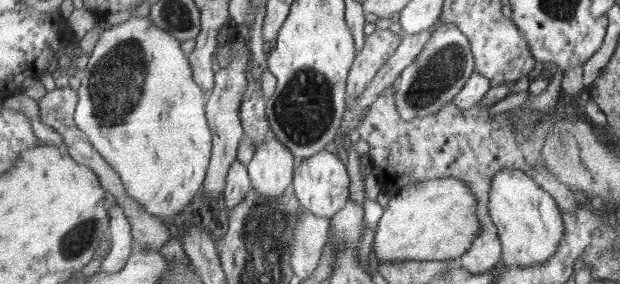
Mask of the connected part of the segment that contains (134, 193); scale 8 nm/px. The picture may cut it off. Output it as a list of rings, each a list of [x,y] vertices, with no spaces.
[[[149,16],[130,17],[123,23],[116,26],[107,27],[101,34],[100,39],[96,42],[90,61],[85,69],[81,70],[80,82],[78,88],[79,100],[74,119],[78,127],[87,133],[89,140],[95,148],[109,160],[109,164],[121,174],[121,180],[127,194],[135,198],[149,214],[161,218],[164,222],[170,224],[173,218],[181,216],[187,208],[193,208],[191,202],[199,194],[199,190],[204,188],[207,172],[210,167],[212,148],[214,147],[214,135],[211,132],[209,120],[207,118],[206,103],[203,100],[203,90],[199,83],[193,80],[193,70],[187,59],[188,45],[181,40],[171,36],[169,30],[163,30]]]

